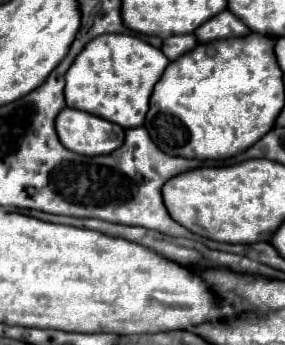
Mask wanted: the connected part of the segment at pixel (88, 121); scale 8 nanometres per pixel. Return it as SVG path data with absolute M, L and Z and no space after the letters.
M69 107L57 115L55 129L65 149L87 157L111 155L125 139L125 131L119 125Z

